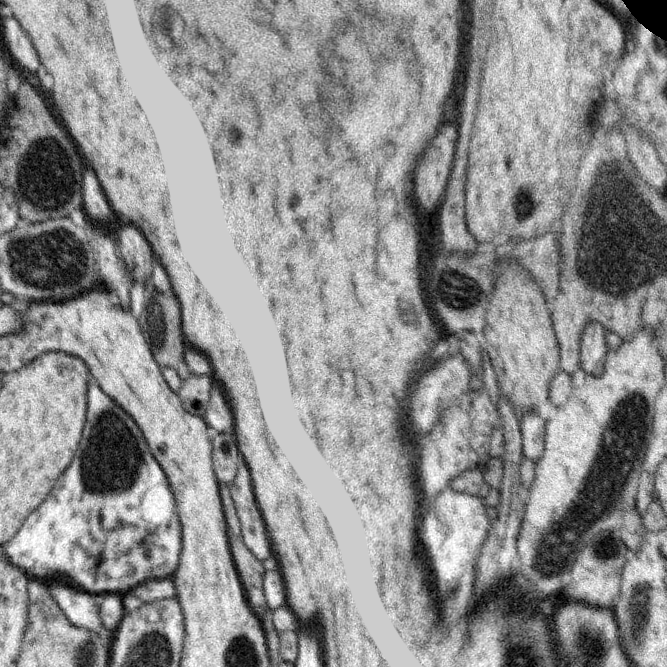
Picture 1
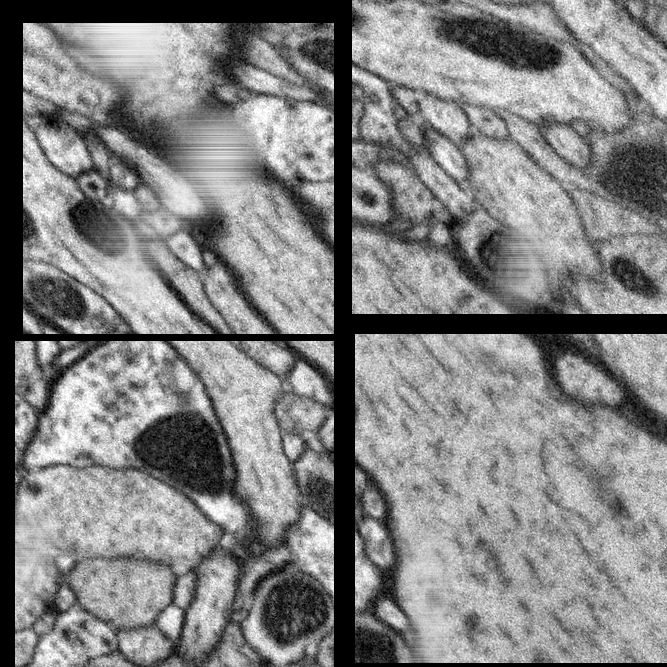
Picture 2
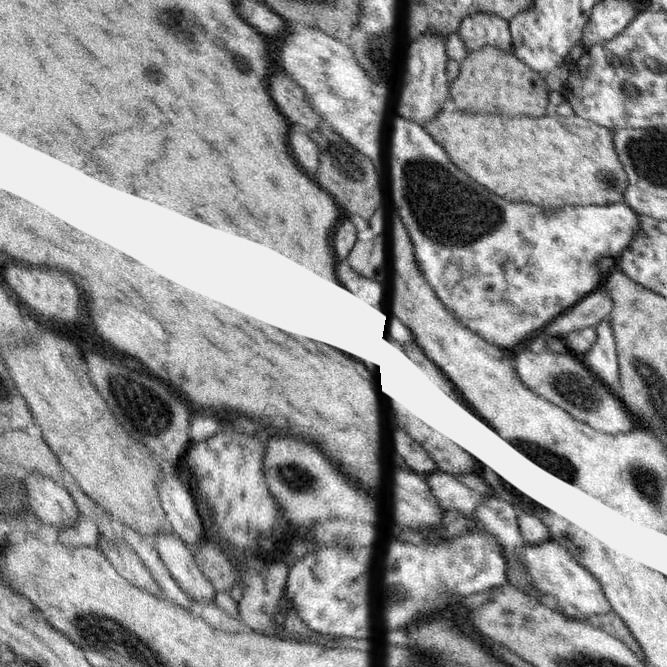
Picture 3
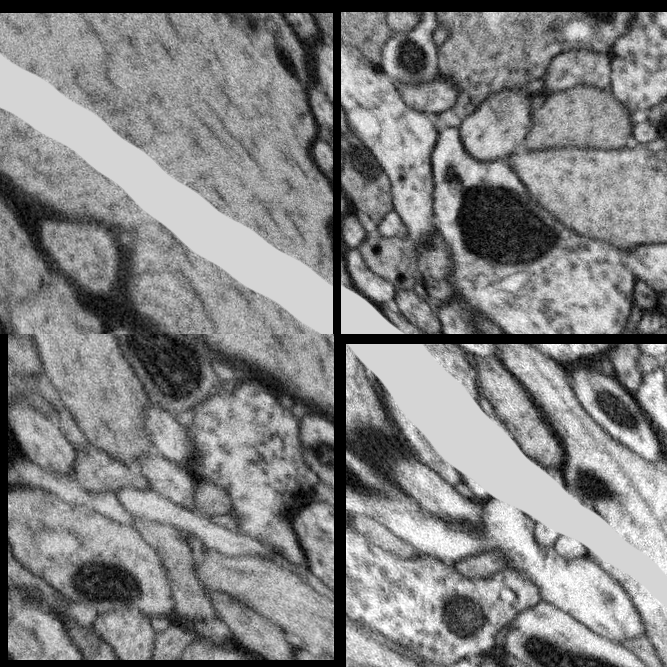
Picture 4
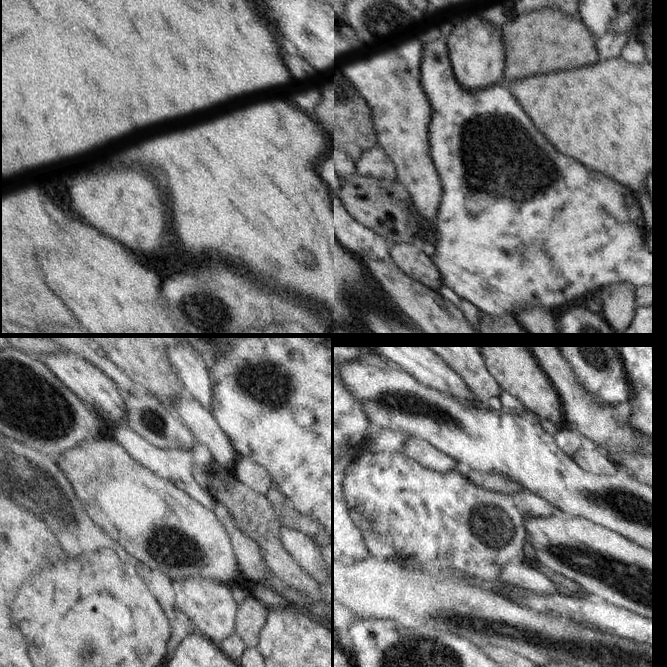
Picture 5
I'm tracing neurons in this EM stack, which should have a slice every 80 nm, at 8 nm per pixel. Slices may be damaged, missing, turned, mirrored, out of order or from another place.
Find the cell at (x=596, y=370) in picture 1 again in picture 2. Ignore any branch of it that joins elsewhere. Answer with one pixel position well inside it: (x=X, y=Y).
(x=564, y=141)

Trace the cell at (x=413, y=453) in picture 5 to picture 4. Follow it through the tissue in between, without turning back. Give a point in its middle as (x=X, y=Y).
(x=379, y=535)

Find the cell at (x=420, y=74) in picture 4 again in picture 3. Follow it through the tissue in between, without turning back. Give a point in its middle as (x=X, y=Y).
(x=385, y=11)

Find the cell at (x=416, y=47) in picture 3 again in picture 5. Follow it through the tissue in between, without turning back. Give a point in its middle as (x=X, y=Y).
(x=478, y=50)

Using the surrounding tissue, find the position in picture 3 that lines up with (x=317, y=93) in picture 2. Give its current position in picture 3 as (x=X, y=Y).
(x=334, y=646)

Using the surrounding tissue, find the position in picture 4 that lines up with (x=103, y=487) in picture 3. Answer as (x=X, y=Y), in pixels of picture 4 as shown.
(x=113, y=449)

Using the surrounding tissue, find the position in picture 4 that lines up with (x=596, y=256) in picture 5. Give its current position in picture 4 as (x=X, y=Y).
(x=593, y=319)

